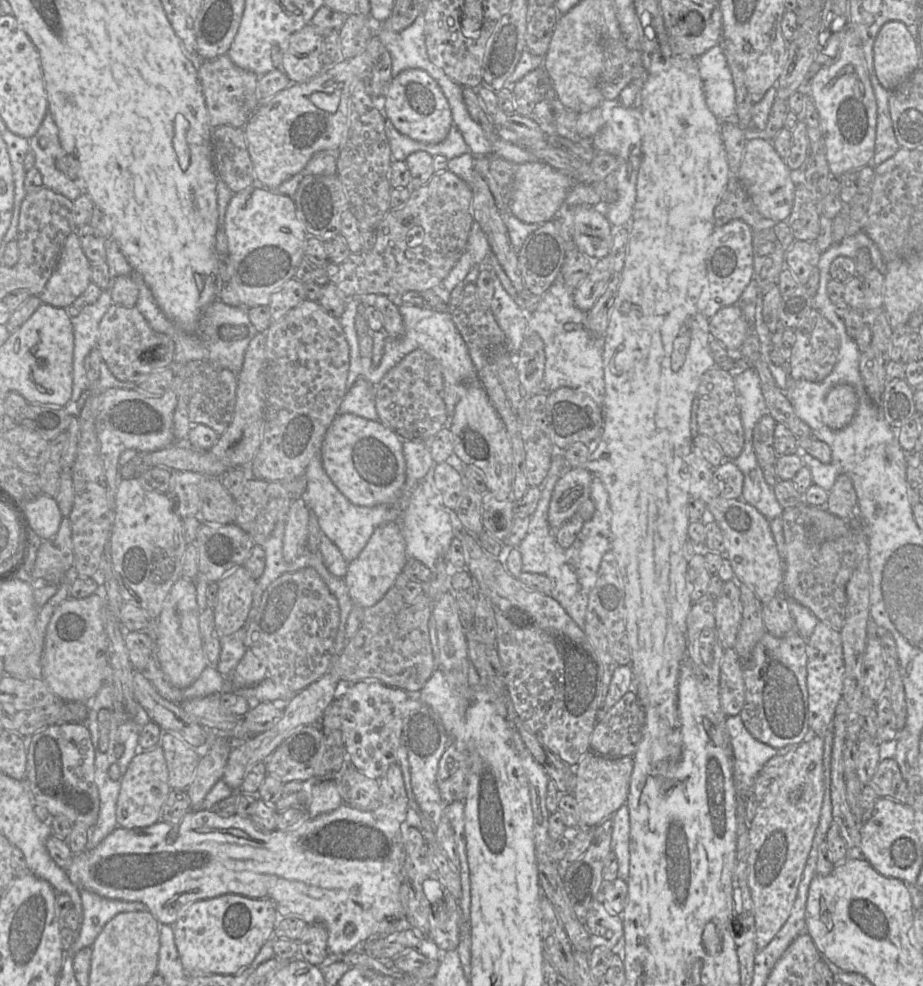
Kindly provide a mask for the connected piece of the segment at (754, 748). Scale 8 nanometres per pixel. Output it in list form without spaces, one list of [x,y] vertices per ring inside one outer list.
[[[741,716],[726,718],[732,750],[732,769],[736,789],[751,792],[763,766],[774,756],[794,752],[799,745],[775,749],[755,739],[744,726]]]

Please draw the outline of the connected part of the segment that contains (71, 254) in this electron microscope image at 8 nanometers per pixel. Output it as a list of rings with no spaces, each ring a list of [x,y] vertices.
[[[74,231],[66,238],[56,268],[38,297],[42,303],[66,308],[83,295],[90,282],[91,262]]]

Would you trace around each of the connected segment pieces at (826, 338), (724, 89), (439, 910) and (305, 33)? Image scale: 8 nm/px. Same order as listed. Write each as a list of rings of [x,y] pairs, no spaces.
[[[812,309],[806,321],[794,331],[795,342],[790,354],[792,378],[810,382],[824,380],[838,361],[839,336],[835,327],[818,310]]]
[[[716,45],[699,56],[697,58],[697,66],[703,83],[705,101],[709,110],[720,121],[738,123],[733,77],[721,47]]]
[[[444,891],[443,898],[431,904],[433,911],[428,939],[441,952],[457,951],[460,917],[458,900]]]
[[[311,23],[291,35],[281,67],[291,83],[308,81],[324,70],[322,41],[323,36]]]

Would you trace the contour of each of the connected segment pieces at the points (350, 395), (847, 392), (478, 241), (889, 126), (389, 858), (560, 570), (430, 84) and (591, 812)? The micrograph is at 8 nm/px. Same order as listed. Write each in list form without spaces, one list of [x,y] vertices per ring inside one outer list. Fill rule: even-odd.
[[[364,377],[358,378],[346,392],[338,414],[354,414],[368,420],[378,420],[376,385]]]
[[[848,384],[833,387],[823,406],[823,421],[833,430],[840,430],[853,419],[858,407],[855,389]]]
[[[477,221],[472,228],[465,249],[449,274],[431,290],[446,304],[452,290],[462,282],[470,270],[476,266],[490,266],[499,261],[491,251],[487,237]]]
[[[870,74],[877,104],[877,122],[874,156],[867,164],[873,168],[894,156],[900,149],[889,110],[890,91],[885,89],[876,75]]]
[[[398,763],[392,764],[386,773],[379,779],[381,795],[380,805],[372,811],[363,811],[342,803],[337,809],[321,814],[313,819],[287,830],[274,830],[264,832],[255,827],[250,817],[234,814],[222,817],[207,809],[190,809],[178,823],[168,823],[159,820],[149,827],[126,829],[117,826],[98,846],[86,849],[73,856],[72,862],[66,871],[69,880],[79,890],[89,890],[101,897],[129,902],[141,902],[160,924],[173,926],[184,909],[192,902],[201,899],[210,899],[228,893],[242,894],[254,899],[269,899],[273,902],[280,918],[297,917],[307,925],[321,923],[327,930],[329,960],[342,960],[343,955],[355,950],[369,938],[385,938],[393,932],[410,928],[405,917],[405,910],[400,899],[402,884],[402,868],[405,859],[404,844],[402,841],[401,825],[406,819],[408,809],[408,796],[405,789],[402,771]]]
[[[554,444],[550,469],[540,486],[541,497],[538,506],[531,516],[527,534],[517,549],[522,557],[522,572],[544,574],[553,580],[555,586],[551,597],[559,602],[578,627],[583,630],[589,593],[597,581],[602,557],[611,547],[612,511],[605,486],[599,478],[593,477],[590,499],[595,505],[595,512],[592,519],[584,522],[576,540],[569,548],[564,549],[557,543],[555,532],[548,522],[549,505],[557,481],[570,468],[573,467],[568,465],[564,457],[564,450],[560,450]]]
[[[406,69],[392,78],[382,100],[382,110],[401,134],[423,143],[442,142],[453,124],[445,95],[437,82],[422,69]]]
[[[589,751],[574,767],[576,786],[573,795],[578,804],[578,827],[568,827],[565,838],[571,839],[577,835],[580,829],[593,829],[603,820],[612,815],[626,803],[633,772],[633,757],[604,757],[593,751]]]

